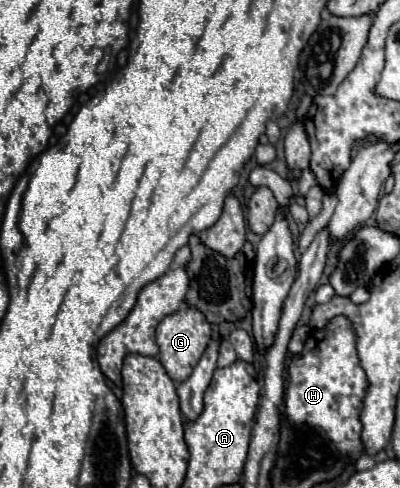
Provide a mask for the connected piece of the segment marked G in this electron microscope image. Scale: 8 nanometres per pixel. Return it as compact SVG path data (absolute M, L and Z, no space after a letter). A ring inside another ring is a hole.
M184 308L184 310L178 310L170 316L166 316L158 328L156 328L156 344L160 348L160 356L158 360L162 362L162 366L166 368L168 376L174 380L174 382L184 382L194 366L198 364L204 348L208 346L210 342L210 334L212 334L212 328L210 324L206 322L206 318L202 316L202 312L194 310L194 308ZM204 340L204 344L202 344Z

